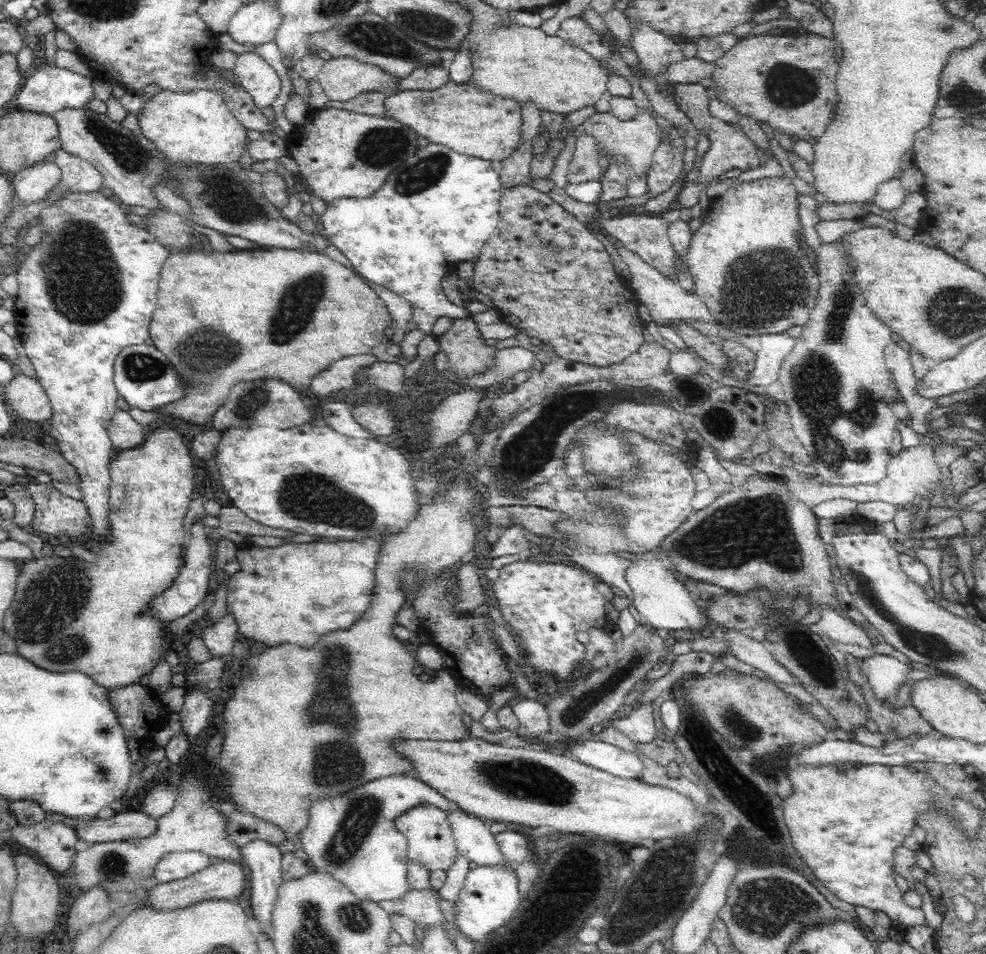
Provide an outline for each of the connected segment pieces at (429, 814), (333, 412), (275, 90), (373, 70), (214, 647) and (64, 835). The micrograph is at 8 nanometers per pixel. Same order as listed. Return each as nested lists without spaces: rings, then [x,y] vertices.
[[[433,804],[420,805],[400,816],[396,825],[408,837],[409,859],[426,864],[426,867],[430,870],[448,870],[454,864],[457,857],[457,849],[444,809],[438,808]]]
[[[331,401],[322,404],[322,416],[335,433],[350,436],[354,439],[374,439],[372,435],[364,433],[353,418],[354,405],[341,401]]]
[[[244,53],[234,71],[258,112],[269,113],[268,107],[276,101],[281,87],[272,67],[256,53]]]
[[[350,57],[326,58],[325,63],[317,74],[317,80],[322,86],[324,93],[328,96],[328,101],[334,102],[352,102],[358,96],[366,96],[366,94],[392,96],[392,94],[402,94],[402,92],[407,91],[402,87],[402,81],[400,81],[402,77]]]
[[[228,608],[220,618],[214,620],[212,626],[208,626],[203,635],[204,643],[210,647],[212,656],[230,653],[232,644],[236,640],[239,628],[234,613]]]
[[[52,813],[38,822],[24,825],[15,824],[8,833],[10,842],[16,842],[40,855],[52,870],[64,874],[72,869],[76,851],[74,846],[78,842],[78,831],[68,825],[66,818]]]

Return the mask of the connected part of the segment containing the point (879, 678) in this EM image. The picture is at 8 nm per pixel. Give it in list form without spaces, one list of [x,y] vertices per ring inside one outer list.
[[[886,654],[864,657],[862,673],[868,677],[868,684],[878,699],[886,704],[896,697],[896,688],[907,681],[906,674],[916,666],[912,662],[900,662]]]

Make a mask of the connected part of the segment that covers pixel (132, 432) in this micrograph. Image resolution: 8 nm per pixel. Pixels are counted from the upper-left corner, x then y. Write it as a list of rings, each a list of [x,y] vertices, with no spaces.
[[[118,409],[110,422],[107,434],[113,446],[126,451],[145,442],[143,431],[144,427],[135,422],[128,411]]]

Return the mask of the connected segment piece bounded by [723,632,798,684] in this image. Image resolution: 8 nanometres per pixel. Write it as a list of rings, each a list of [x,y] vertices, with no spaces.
[[[728,632],[728,636],[723,636],[723,639],[728,640],[729,648],[736,658],[743,660],[745,663],[750,664],[750,666],[759,668],[774,681],[785,684],[798,684],[782,668],[782,665],[774,658],[769,657],[770,651],[767,650],[766,644],[746,637],[740,632]]]

